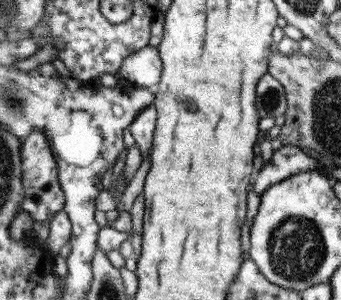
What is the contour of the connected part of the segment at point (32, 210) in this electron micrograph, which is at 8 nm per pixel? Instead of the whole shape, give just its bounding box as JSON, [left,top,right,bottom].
[23,130,67,224]

